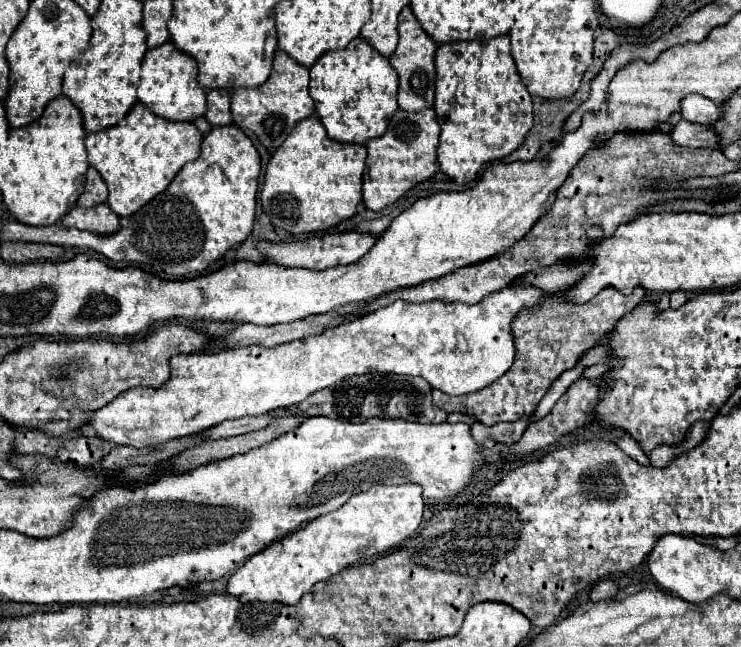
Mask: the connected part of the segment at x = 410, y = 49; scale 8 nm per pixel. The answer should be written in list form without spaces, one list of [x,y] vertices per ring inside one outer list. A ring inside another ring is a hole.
[[[409,7],[399,15],[399,45],[389,57],[393,69],[399,75],[399,109],[403,111],[423,111],[433,107],[435,99],[435,51],[437,43],[423,31],[417,17]]]

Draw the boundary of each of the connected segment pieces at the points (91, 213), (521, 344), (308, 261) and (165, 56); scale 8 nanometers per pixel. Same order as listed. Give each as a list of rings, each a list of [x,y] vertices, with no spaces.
[[[107,203],[91,207],[91,209],[83,209],[83,207],[73,207],[63,219],[61,219],[63,227],[75,227],[81,231],[91,231],[95,235],[113,235],[121,229],[119,221],[117,221],[117,213],[111,211],[111,207]]]
[[[607,287],[583,305],[567,303],[561,299],[561,295],[553,295],[545,299],[541,307],[521,313],[513,321],[517,355],[515,355],[513,367],[503,377],[499,377],[495,383],[491,383],[481,391],[459,395],[459,397],[451,397],[451,395],[445,395],[443,391],[433,389],[433,403],[447,413],[465,411],[467,415],[483,421],[483,425],[517,421],[525,415],[531,415],[537,409],[541,397],[549,391],[551,383],[563,371],[573,369],[573,365],[579,361],[579,357],[587,349],[599,343],[605,337],[605,333],[609,333],[609,329],[613,329],[615,323],[629,309],[637,307],[643,301],[643,295],[645,295],[645,289],[635,289],[631,295],[621,295],[617,289]]]
[[[347,231],[347,233],[327,233],[323,237],[313,237],[309,241],[295,241],[295,243],[267,243],[261,241],[257,247],[259,251],[267,257],[267,263],[283,265],[283,267],[307,267],[307,269],[329,269],[337,265],[349,265],[357,263],[377,241],[377,235],[371,233],[357,233],[357,231]]]
[[[171,41],[149,49],[141,65],[141,83],[137,97],[155,115],[169,121],[195,121],[207,111],[207,91],[197,83],[197,63],[189,53],[177,49]]]

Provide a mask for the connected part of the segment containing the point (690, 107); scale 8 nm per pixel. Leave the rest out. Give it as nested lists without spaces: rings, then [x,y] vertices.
[[[689,95],[681,103],[681,115],[683,119],[689,119],[691,123],[713,125],[723,117],[723,105],[717,105],[715,101],[703,95]]]

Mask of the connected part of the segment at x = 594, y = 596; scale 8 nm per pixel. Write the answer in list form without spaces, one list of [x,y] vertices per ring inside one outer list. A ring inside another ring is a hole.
[[[603,579],[603,581],[597,581],[597,583],[591,587],[589,599],[591,599],[591,601],[609,599],[609,597],[615,597],[617,591],[619,591],[619,585],[617,585],[613,579]]]

